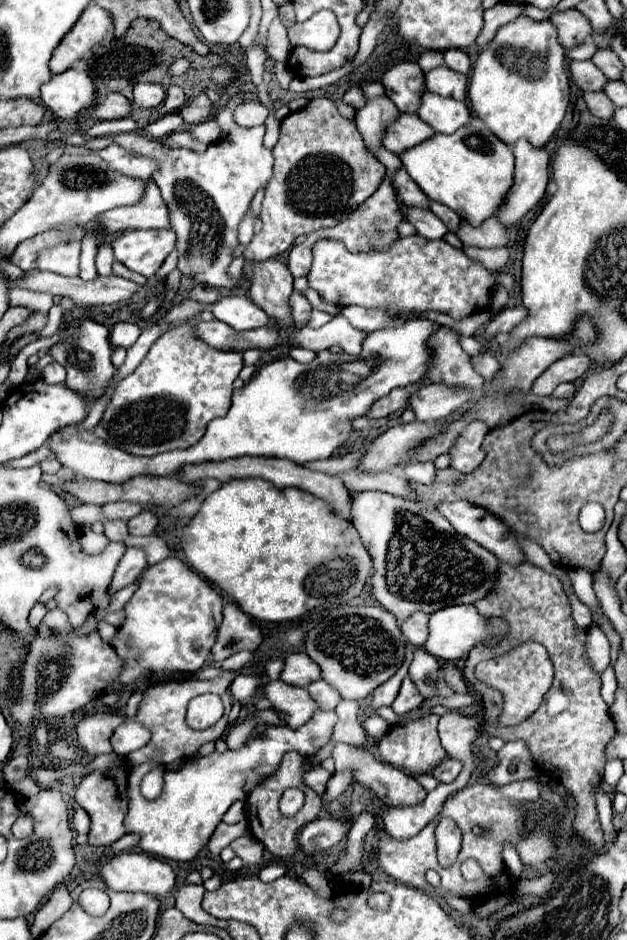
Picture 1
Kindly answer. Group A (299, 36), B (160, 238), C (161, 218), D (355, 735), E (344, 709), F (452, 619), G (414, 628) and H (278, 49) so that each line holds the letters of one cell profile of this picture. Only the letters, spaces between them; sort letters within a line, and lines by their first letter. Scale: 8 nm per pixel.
A
B
C
D E
F
G
H

